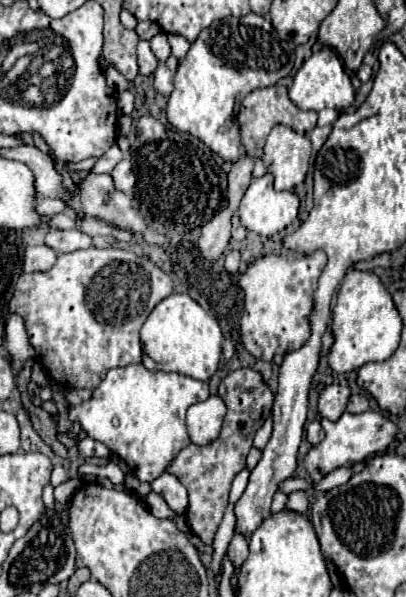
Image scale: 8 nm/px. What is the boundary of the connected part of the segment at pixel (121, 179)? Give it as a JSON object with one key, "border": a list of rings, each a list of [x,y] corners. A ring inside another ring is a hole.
{"border":[[[121,160],[121,162],[113,168],[111,178],[113,178],[117,190],[121,190],[121,192],[131,192],[131,188],[135,186],[135,174],[133,174],[133,170],[131,170],[131,162],[129,162],[129,160]]]}

